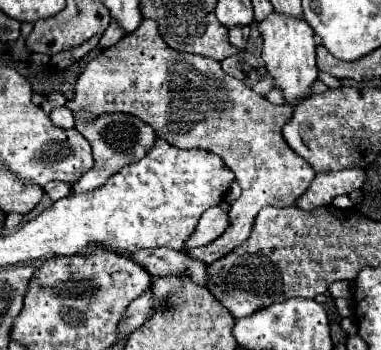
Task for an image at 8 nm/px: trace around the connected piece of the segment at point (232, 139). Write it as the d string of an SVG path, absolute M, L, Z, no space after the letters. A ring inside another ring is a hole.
M145 19L137 31L125 35L117 45L103 49L95 59L91 59L85 67L85 71L79 75L77 85L75 85L75 99L71 101L71 111L89 111L91 115L103 115L103 113L129 113L139 117L141 121L149 123L157 137L165 139L173 147L179 149L205 149L215 155L219 155L225 165L235 173L243 193L241 197L231 205L231 227L211 241L205 247L195 247L189 249L187 255L195 261L201 263L213 263L227 255L231 249L241 245L253 227L253 221L257 213L267 207L289 207L295 205L295 199L303 195L309 187L309 183L315 177L313 167L299 155L295 155L289 145L285 143L281 135L281 127L291 119L295 109L295 103L283 103L283 105L273 105L269 103L263 95L257 95L245 83L233 79L227 75L219 61L213 61L209 57L201 55L191 55L191 53L181 53L171 47L161 39L157 31L157 23L153 19Z

